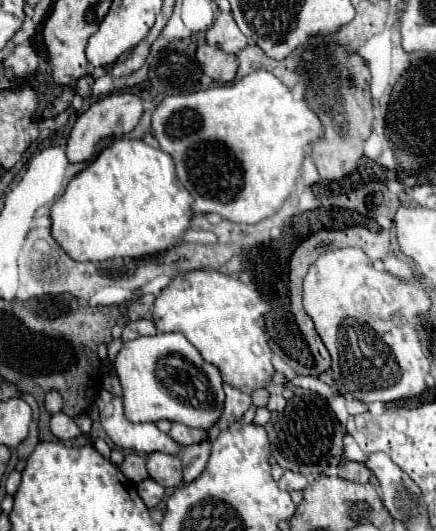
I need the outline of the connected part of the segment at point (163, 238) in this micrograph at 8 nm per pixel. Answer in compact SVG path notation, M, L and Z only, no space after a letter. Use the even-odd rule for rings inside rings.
M114 139L94 163L78 173L66 187L64 195L50 211L52 235L74 261L108 261L116 257L142 257L170 249L190 229L192 195L178 181L174 161L162 149L154 149L140 139Z

